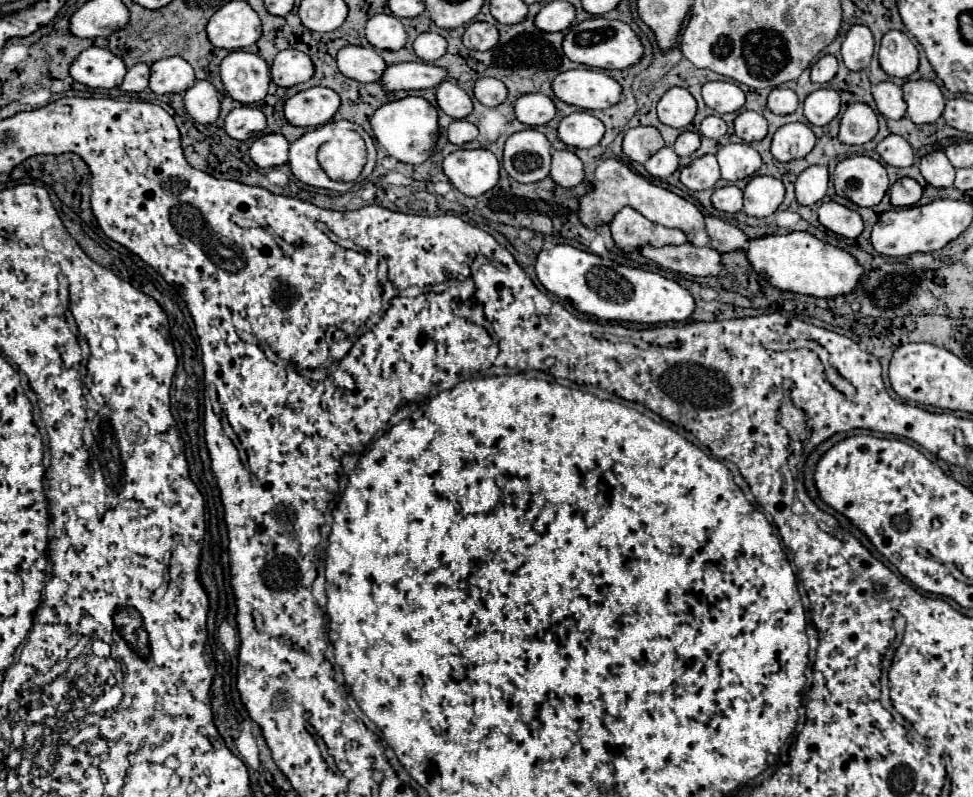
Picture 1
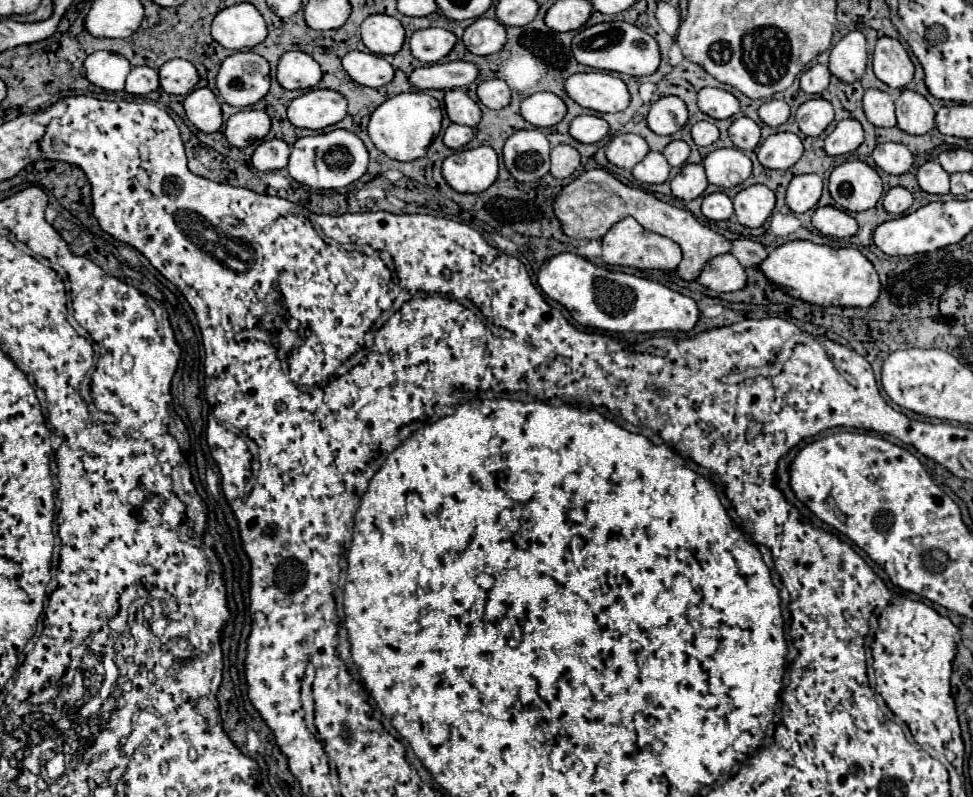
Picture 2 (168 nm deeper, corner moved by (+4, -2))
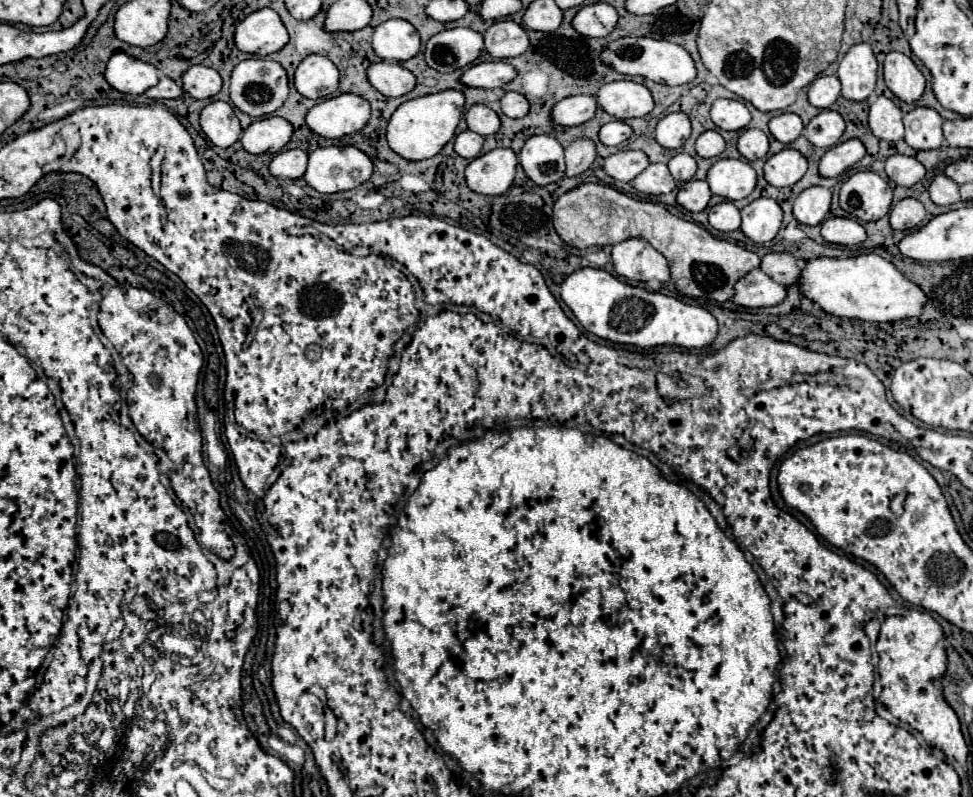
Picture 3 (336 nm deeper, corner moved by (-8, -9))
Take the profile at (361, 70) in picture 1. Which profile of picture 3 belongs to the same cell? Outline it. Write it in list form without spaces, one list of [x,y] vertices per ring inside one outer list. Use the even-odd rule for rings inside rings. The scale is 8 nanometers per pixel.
[[[396,61],[372,63],[368,67],[368,81],[386,97],[400,97],[416,87],[414,73]]]

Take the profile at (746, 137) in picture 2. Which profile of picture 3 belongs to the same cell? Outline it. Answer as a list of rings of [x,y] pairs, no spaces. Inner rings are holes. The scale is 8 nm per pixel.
[[[746,129],[738,139],[738,151],[748,161],[764,159],[768,153],[768,137],[760,129]]]

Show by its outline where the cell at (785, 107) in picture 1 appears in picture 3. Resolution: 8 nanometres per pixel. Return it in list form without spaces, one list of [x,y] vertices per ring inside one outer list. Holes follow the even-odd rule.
[[[782,113],[772,117],[768,127],[776,141],[790,145],[802,133],[802,119],[796,113]]]

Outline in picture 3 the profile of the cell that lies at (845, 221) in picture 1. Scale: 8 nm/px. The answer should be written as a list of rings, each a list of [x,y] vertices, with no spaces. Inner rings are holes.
[[[830,217],[822,223],[822,237],[826,243],[852,247],[866,239],[866,231],[858,221],[846,217]]]

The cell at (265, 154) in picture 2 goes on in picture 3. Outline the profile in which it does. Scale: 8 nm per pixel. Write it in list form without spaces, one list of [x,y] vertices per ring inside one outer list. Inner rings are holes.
[[[302,149],[278,153],[270,163],[270,173],[278,179],[300,179],[306,173],[308,155]]]

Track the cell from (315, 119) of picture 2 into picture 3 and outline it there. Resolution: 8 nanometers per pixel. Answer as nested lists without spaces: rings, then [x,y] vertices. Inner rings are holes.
[[[354,93],[330,97],[314,105],[306,115],[308,127],[326,139],[338,139],[356,133],[368,123],[368,119],[370,103]]]

